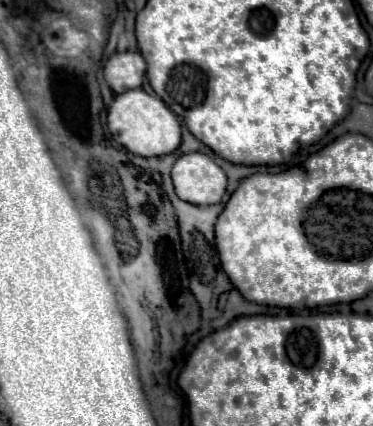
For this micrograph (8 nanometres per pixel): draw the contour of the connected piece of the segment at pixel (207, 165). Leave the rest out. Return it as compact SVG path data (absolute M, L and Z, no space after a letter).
M206 153L180 155L172 167L176 195L194 205L214 205L226 193L226 173Z

